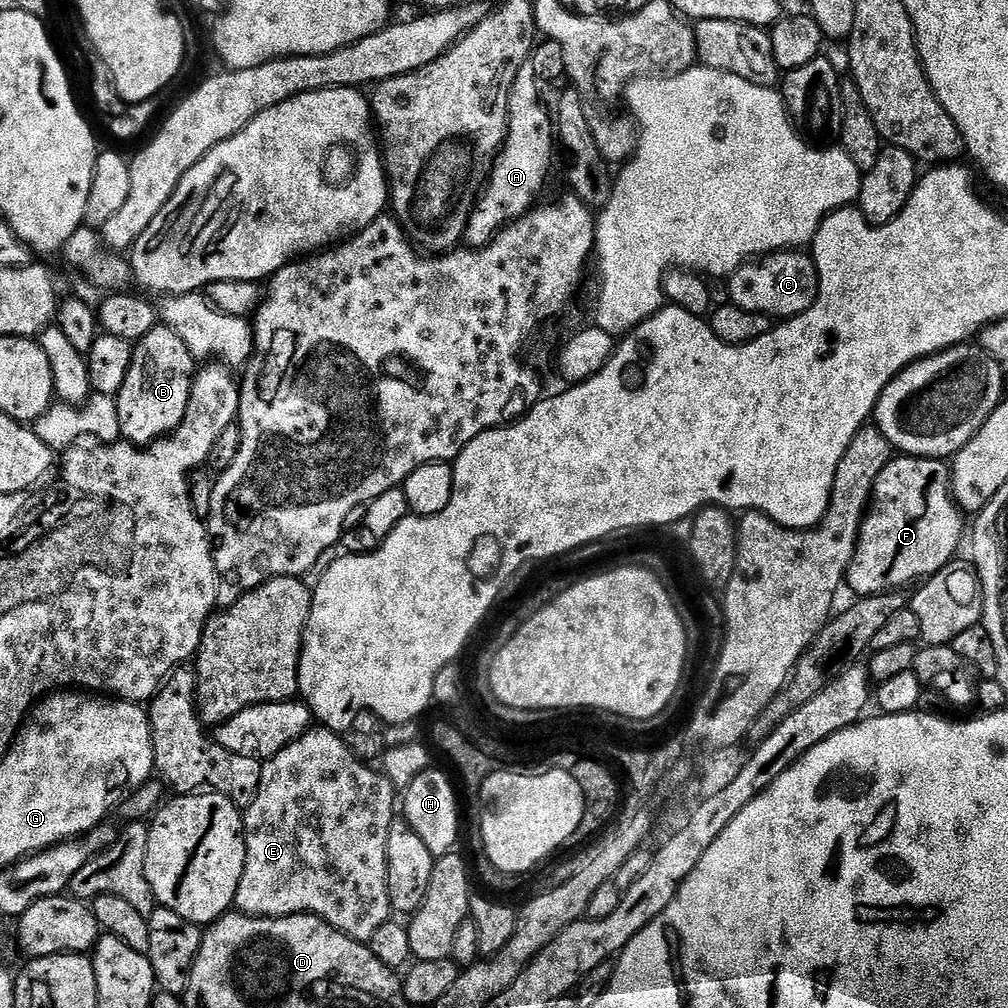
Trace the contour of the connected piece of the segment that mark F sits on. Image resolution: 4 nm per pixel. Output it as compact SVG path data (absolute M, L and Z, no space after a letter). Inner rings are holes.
M897 455L888 463L886 470L882 470L882 474L878 474L878 482L872 491L872 499L869 503L868 510L864 514L864 523L860 525L860 537L856 539L856 553L852 555L852 561L848 567L846 577L846 588L849 588L853 593L853 597L859 598L862 596L877 596L883 592L891 592L893 590L907 589L907 584L915 585L917 582L923 582L928 577L933 576L936 572L941 572L943 568L947 568L953 563L956 551L960 548L960 539L965 539L966 528L964 532L964 520L959 508L956 506L955 500L952 499L952 481L950 479L950 468L943 459L929 458L927 456L905 456Z

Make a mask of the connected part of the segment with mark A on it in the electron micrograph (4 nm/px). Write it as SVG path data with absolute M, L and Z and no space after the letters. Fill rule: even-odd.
M532 66L522 67L508 91L508 133L472 208L462 241L465 249L485 248L506 225L537 207L552 172L552 144L554 146L553 117L540 101L540 80Z

